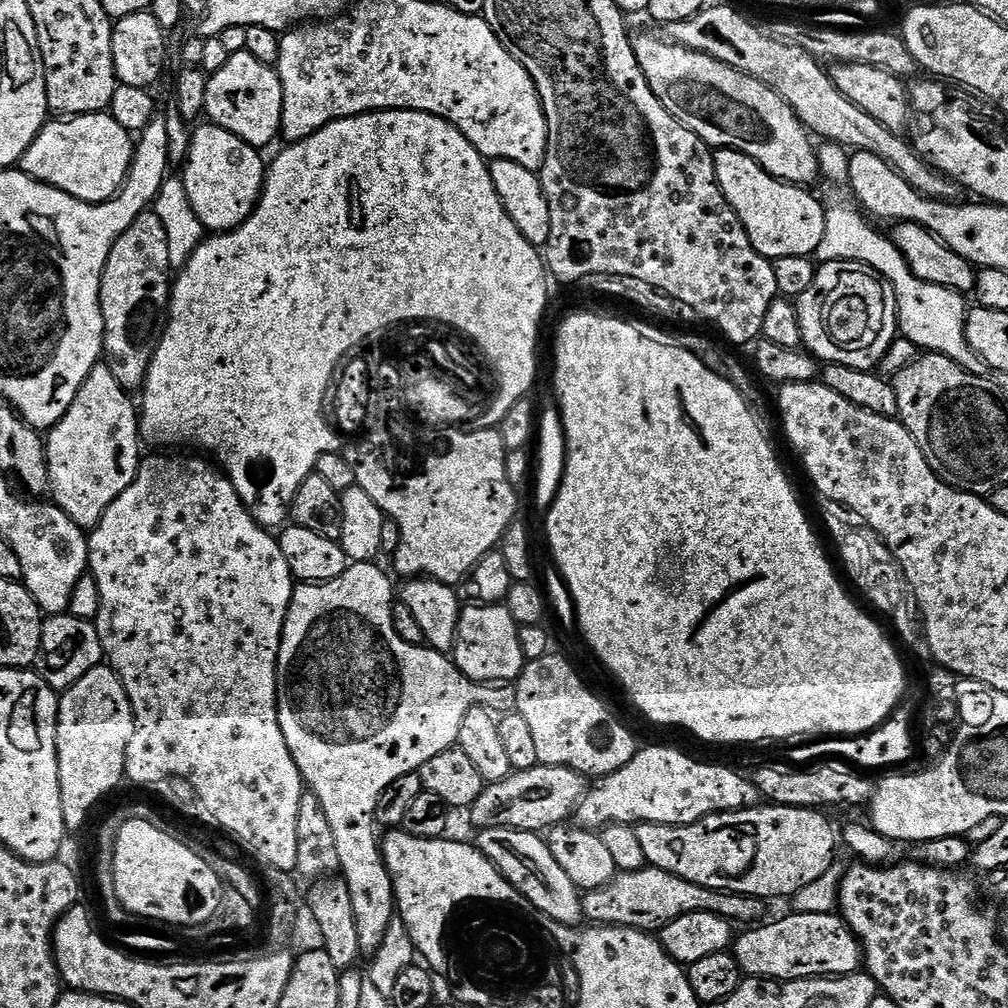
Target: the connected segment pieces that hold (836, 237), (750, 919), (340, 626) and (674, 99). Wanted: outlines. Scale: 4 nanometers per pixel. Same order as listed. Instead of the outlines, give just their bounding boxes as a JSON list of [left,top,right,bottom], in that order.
[[814,204,985,376],[582,866,765,934],[278,562,477,957],[634,36,821,186]]

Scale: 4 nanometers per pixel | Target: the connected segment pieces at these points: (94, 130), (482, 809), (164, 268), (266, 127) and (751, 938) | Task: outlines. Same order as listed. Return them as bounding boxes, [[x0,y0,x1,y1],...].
[[23,111,134,204],[472,763,589,833],[100,210,173,389],[206,52,282,150],[734,911,864,980]]

